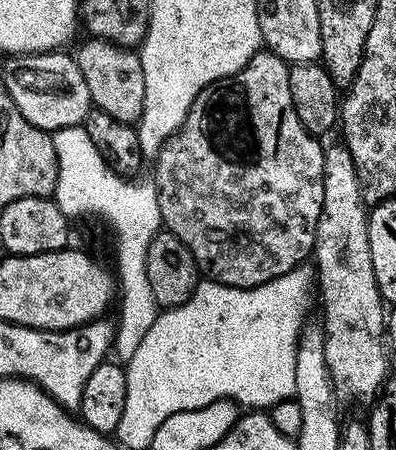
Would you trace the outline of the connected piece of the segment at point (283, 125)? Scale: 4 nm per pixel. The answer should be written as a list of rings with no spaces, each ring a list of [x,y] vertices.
[[[263,48],[248,60],[243,70],[238,71],[233,79],[234,87],[227,94],[217,94],[217,89],[207,88],[199,92],[198,103],[190,109],[190,115],[177,133],[166,141],[166,145],[158,151],[158,203],[162,225],[169,233],[175,234],[192,252],[199,271],[209,281],[219,282],[225,286],[235,286],[247,290],[260,284],[268,284],[268,280],[276,280],[288,272],[299,269],[305,258],[311,257],[316,237],[316,224],[320,220],[320,208],[324,204],[324,156],[326,155],[323,143],[315,135],[304,128],[300,116],[296,116],[296,108],[292,104],[292,92],[288,84],[291,63],[285,62],[276,56],[269,48]]]

